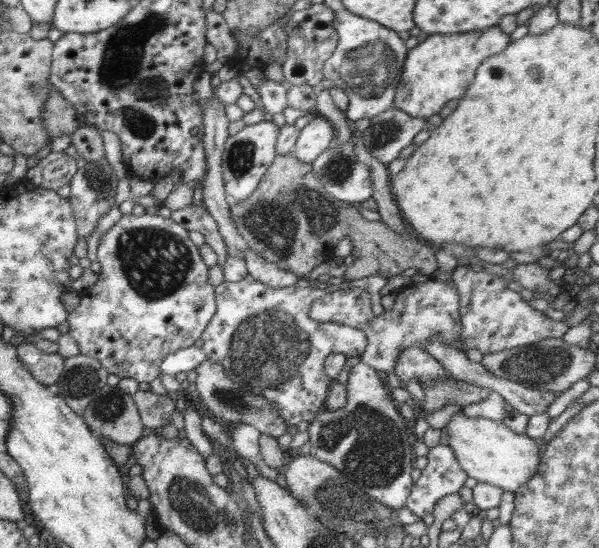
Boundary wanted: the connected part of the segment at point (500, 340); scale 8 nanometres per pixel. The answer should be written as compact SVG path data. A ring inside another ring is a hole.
M458 265L449 280L454 283L460 298L461 350L465 352L470 348L478 348L486 355L506 348L528 346L545 338L562 340L570 327L531 308L518 292L507 288L503 278L494 274L474 272L469 266Z

